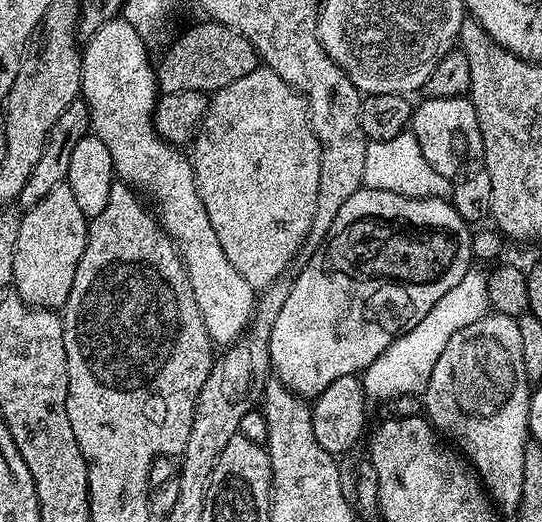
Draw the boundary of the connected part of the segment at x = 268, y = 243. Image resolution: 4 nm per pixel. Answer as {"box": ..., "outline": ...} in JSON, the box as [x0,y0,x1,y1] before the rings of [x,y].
{"box":[191,65,321,289],"outline":[[[258,65],[247,77],[212,92],[201,130],[191,144],[193,176],[203,209],[207,209],[207,221],[211,221],[215,237],[219,237],[219,245],[223,245],[227,261],[239,269],[239,277],[247,285],[255,289],[268,287],[284,272],[281,270],[292,261],[293,250],[308,235],[315,201],[319,201],[320,160],[321,146],[309,123],[309,108],[279,73]]]}

